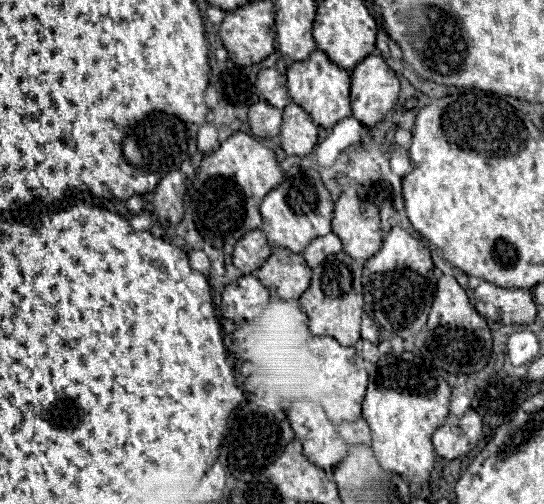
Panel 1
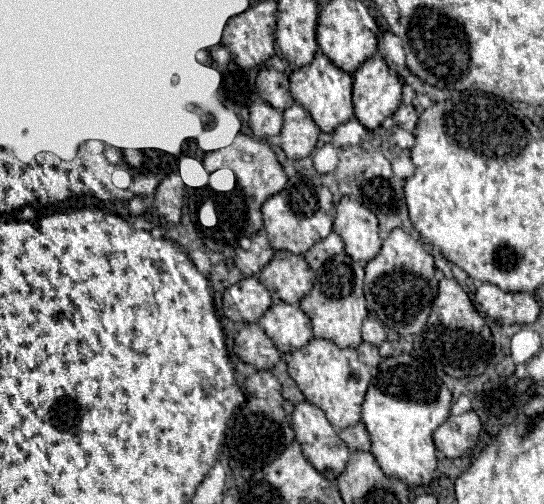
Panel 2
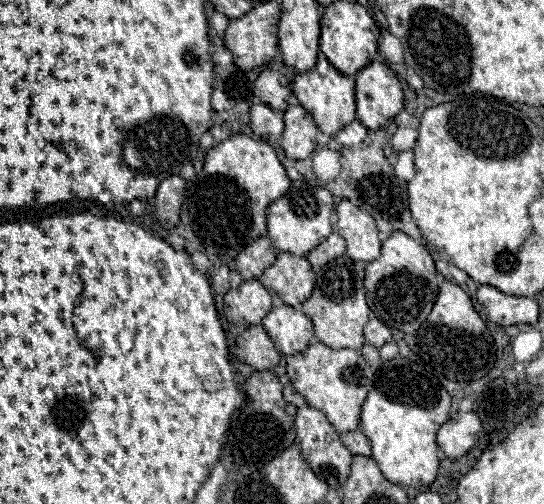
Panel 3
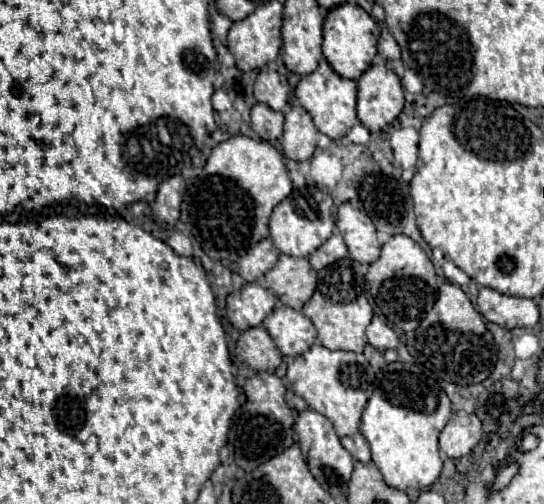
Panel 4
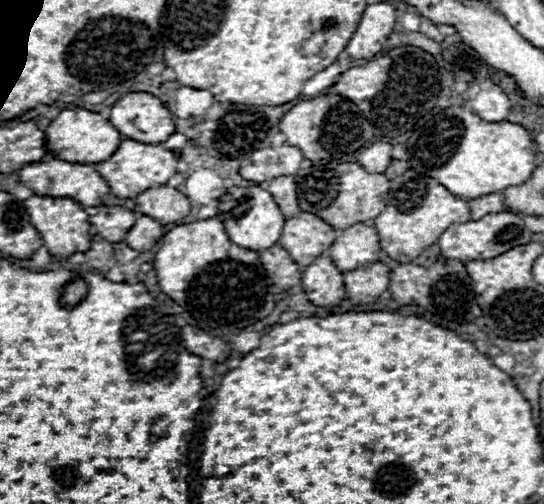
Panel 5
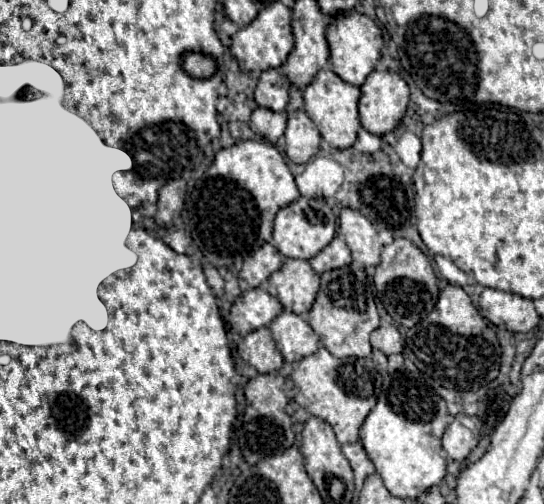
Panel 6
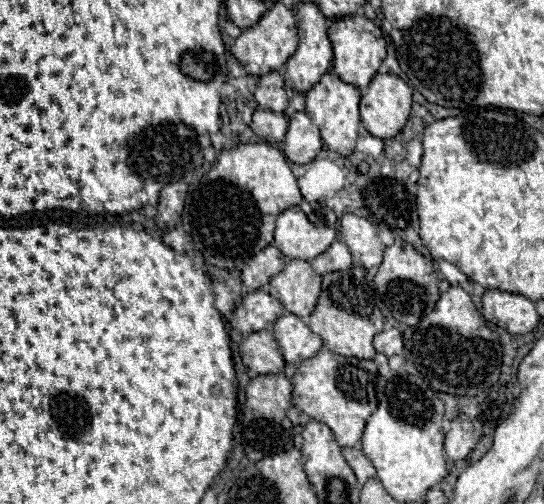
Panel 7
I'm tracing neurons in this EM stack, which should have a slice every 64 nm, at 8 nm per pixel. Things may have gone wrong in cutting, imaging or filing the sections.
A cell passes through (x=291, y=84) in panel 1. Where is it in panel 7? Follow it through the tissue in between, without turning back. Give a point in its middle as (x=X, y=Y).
(x=333, y=105)

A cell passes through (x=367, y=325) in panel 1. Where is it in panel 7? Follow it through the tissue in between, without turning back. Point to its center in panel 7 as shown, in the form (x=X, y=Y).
(x=390, y=342)

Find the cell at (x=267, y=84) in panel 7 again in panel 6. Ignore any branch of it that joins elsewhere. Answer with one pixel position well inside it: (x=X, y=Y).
(x=270, y=93)

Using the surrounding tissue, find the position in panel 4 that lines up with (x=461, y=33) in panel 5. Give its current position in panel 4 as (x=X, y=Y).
(x=522, y=398)

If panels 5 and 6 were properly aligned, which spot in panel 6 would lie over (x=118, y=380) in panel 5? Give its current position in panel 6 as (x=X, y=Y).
(x=118, y=124)

